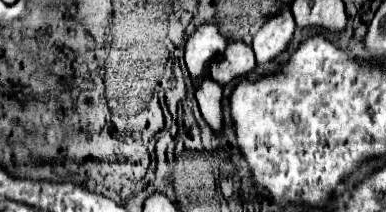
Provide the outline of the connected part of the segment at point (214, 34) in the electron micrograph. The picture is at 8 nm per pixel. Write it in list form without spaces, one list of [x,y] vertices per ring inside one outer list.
[[[213,22],[201,24],[187,38],[185,64],[187,64],[187,70],[189,70],[195,84],[209,72],[209,64],[217,56],[221,56],[225,46],[227,46],[227,40],[221,36],[219,28]]]

